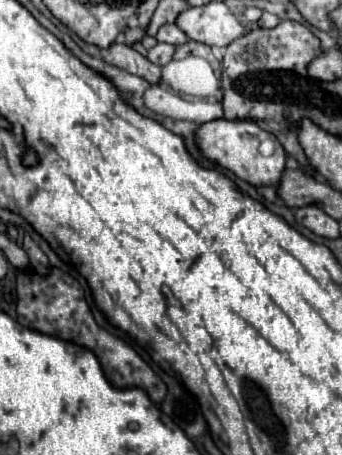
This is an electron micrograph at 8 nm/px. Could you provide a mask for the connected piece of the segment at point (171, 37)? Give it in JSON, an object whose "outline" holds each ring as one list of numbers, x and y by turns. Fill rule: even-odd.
{"outline":[[165,24,165,26,161,26,161,30,157,32,157,40,159,40,159,42,169,42,169,44,173,44,173,46,181,46,181,44,187,42,187,34,185,34,181,28,177,28,175,24]]}

